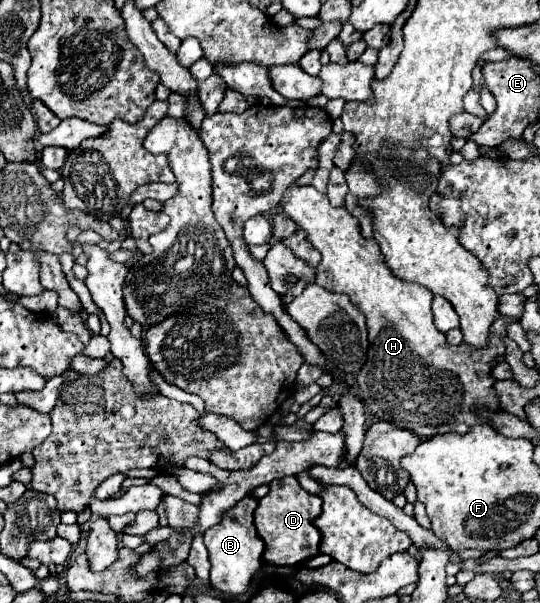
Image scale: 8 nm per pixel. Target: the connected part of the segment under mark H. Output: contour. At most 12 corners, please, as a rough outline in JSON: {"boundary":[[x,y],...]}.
{"boundary":[[294,182],[276,212],[322,254],[316,282],[366,316],[372,414],[424,440],[498,408],[490,348],[452,348],[432,292]]}

